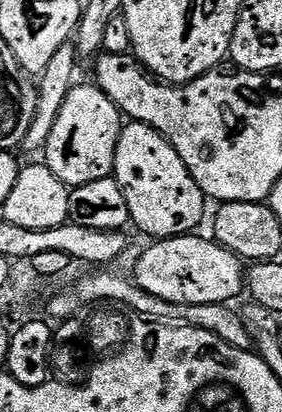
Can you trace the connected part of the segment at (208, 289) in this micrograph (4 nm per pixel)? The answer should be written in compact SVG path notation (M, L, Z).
M199 233L174 235L172 239L160 239L150 244L143 256L135 263L133 282L145 293L161 297L170 303L209 305L210 303L230 304L245 291L245 263L230 249L214 238L202 239Z

